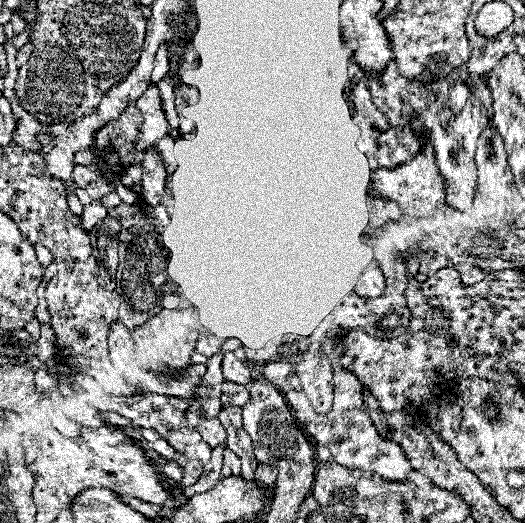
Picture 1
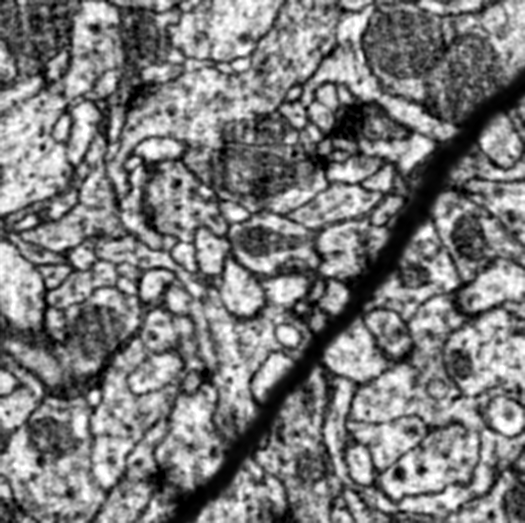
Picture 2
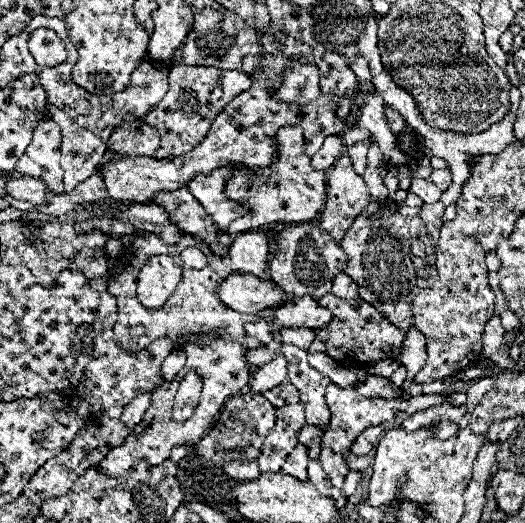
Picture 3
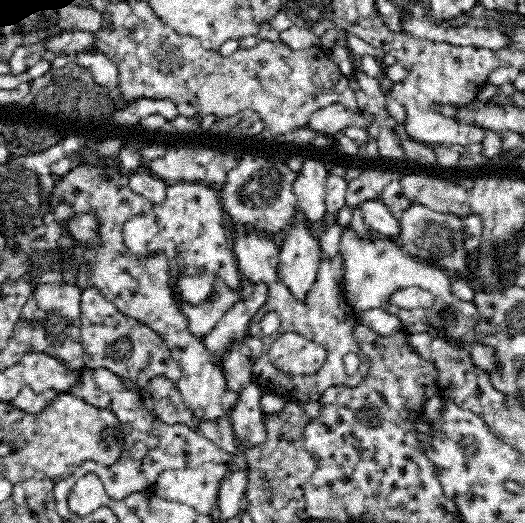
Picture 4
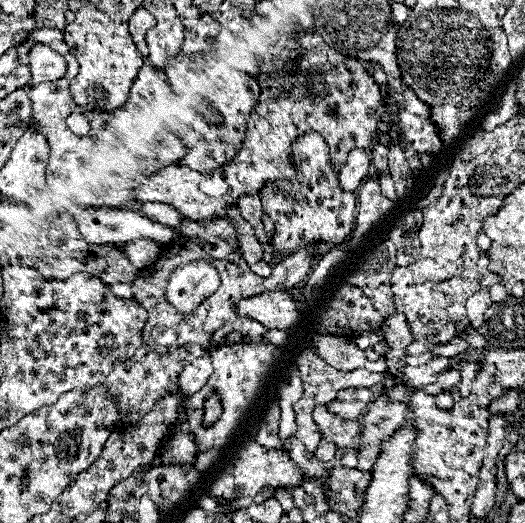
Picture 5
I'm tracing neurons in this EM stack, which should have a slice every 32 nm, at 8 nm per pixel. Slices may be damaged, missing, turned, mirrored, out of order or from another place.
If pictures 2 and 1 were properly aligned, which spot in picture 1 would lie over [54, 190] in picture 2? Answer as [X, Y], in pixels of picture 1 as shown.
[137, 445]

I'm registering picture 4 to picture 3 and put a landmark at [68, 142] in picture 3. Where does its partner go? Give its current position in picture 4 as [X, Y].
[174, 463]

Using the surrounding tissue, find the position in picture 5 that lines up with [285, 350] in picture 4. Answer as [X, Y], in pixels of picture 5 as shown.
[203, 277]

